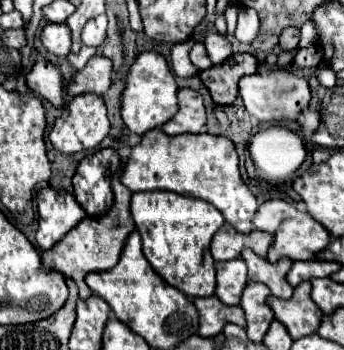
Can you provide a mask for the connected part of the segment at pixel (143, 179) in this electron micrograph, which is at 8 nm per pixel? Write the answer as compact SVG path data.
M161 128L147 130L141 142L133 146L131 156L121 172L121 182L131 192L143 190L171 190L177 194L193 196L211 202L221 210L225 222L235 230L247 234L253 230L253 214L257 212L257 200L245 186L239 174L239 160L235 146L225 136L211 134L181 134L167 136Z

